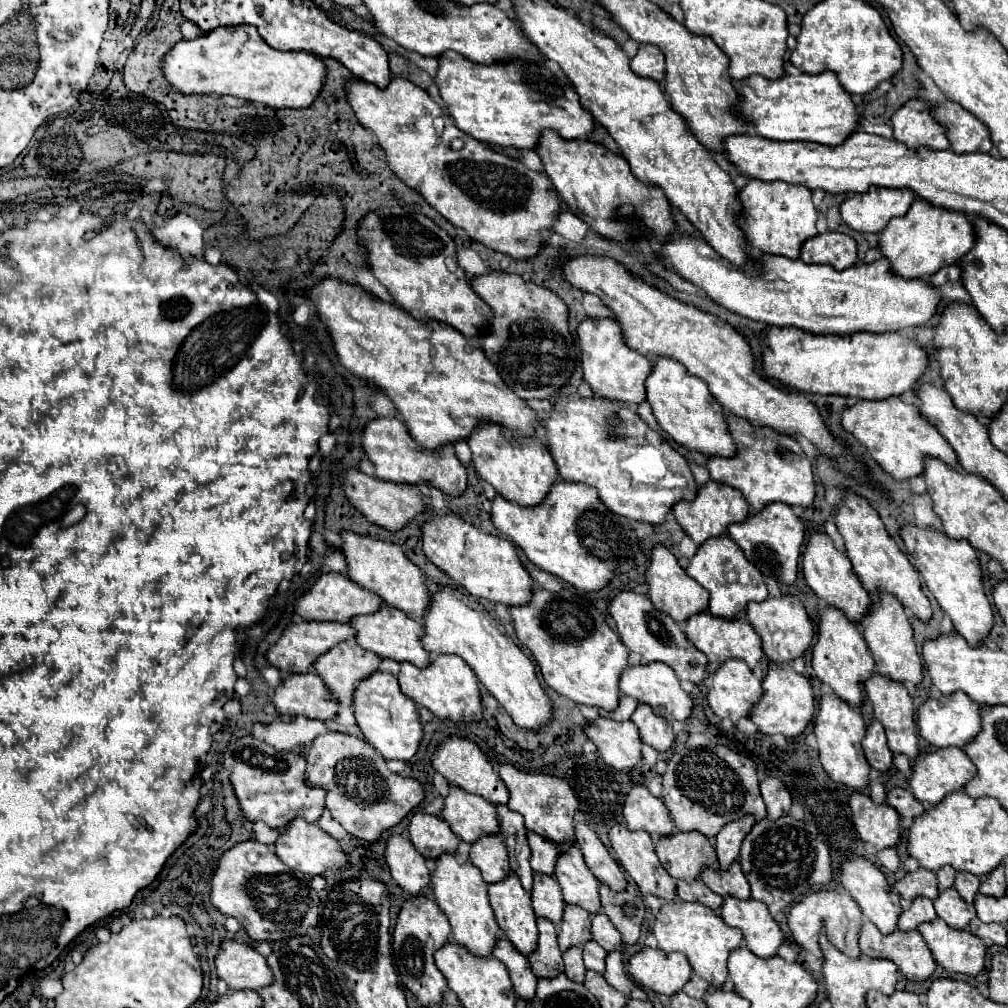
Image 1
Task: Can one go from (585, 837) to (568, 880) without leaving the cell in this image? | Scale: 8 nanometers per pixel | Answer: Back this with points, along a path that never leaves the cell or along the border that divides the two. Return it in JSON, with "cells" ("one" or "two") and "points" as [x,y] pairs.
{"cells":"two","points":[[575,844],[581,849],[585,864],[587,864],[589,870],[597,877],[600,883]]}

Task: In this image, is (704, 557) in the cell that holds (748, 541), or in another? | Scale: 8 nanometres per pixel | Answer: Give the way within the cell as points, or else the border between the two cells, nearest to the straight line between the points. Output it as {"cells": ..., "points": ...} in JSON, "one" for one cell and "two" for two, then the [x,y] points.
{"cells":"two","points":[[727,535],[729,535],[733,542],[739,545],[739,548],[745,553],[747,560],[752,562],[757,568]]}

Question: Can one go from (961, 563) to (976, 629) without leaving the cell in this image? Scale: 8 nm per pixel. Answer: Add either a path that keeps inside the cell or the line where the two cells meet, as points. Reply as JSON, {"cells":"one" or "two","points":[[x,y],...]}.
{"cells":"one","points":[[979,625]]}

